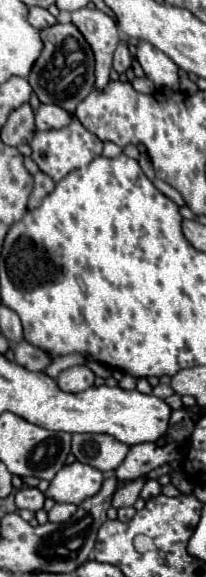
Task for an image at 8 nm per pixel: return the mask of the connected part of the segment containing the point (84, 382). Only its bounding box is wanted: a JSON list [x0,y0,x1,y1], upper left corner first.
[57,365,95,393]

